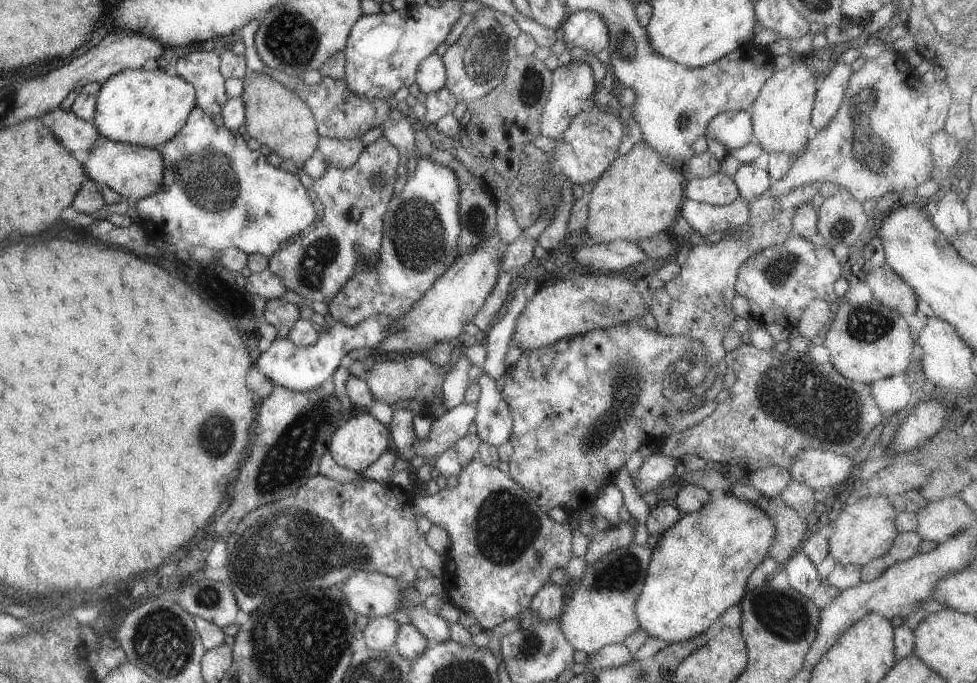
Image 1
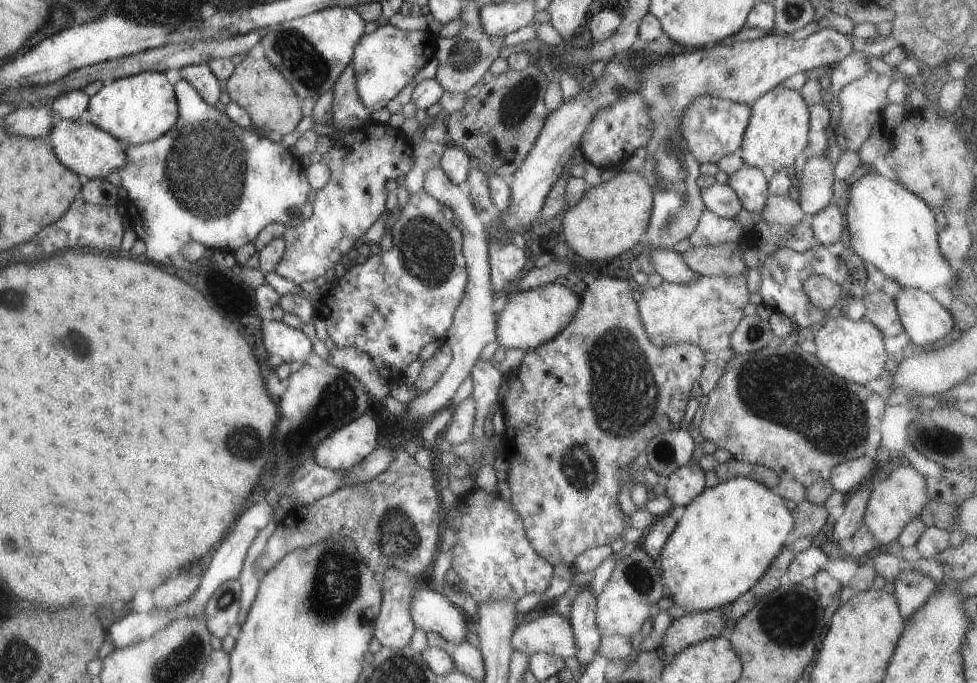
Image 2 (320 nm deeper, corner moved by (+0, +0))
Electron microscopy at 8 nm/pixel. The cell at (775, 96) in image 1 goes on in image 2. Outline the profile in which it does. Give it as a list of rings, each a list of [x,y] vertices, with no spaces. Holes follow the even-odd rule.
[[[777,85],[750,105],[750,117],[740,142],[741,158],[745,165],[759,170],[769,166],[774,171],[790,172],[808,141],[808,111],[799,92]]]

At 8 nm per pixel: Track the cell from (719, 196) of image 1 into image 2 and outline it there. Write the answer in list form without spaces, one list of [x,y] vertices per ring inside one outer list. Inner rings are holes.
[[[714,183],[700,192],[705,209],[724,219],[733,219],[741,210],[737,195],[727,184]]]

